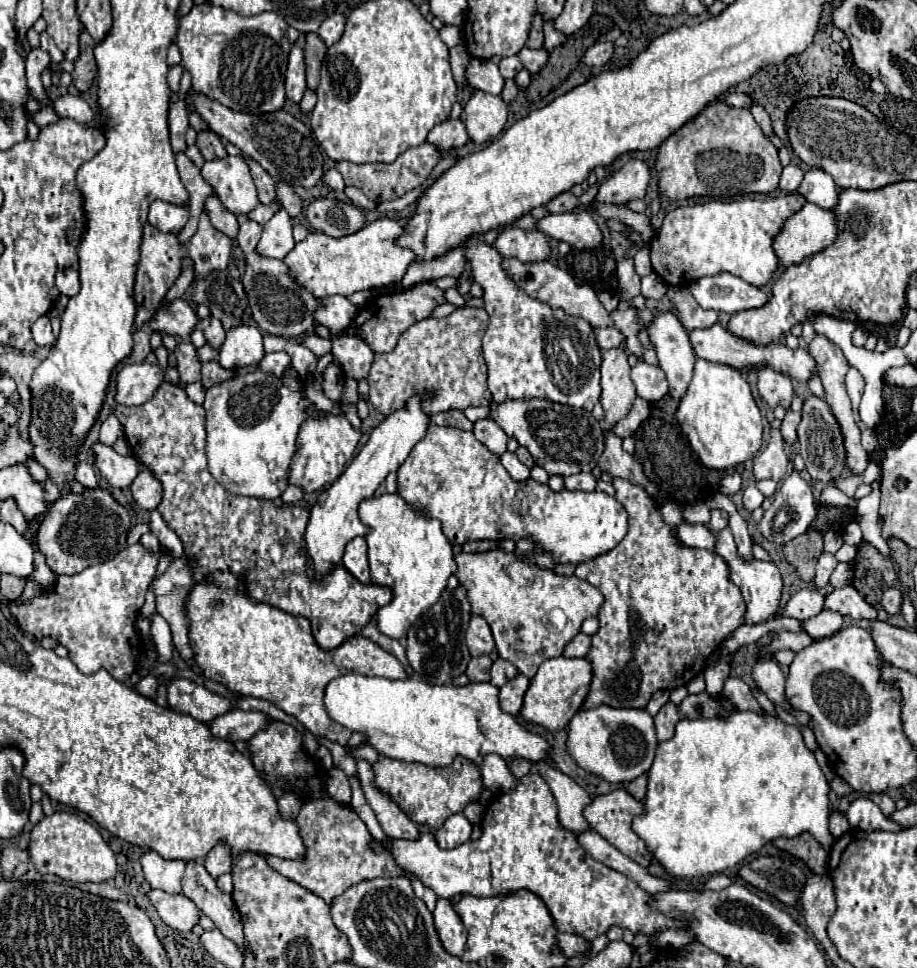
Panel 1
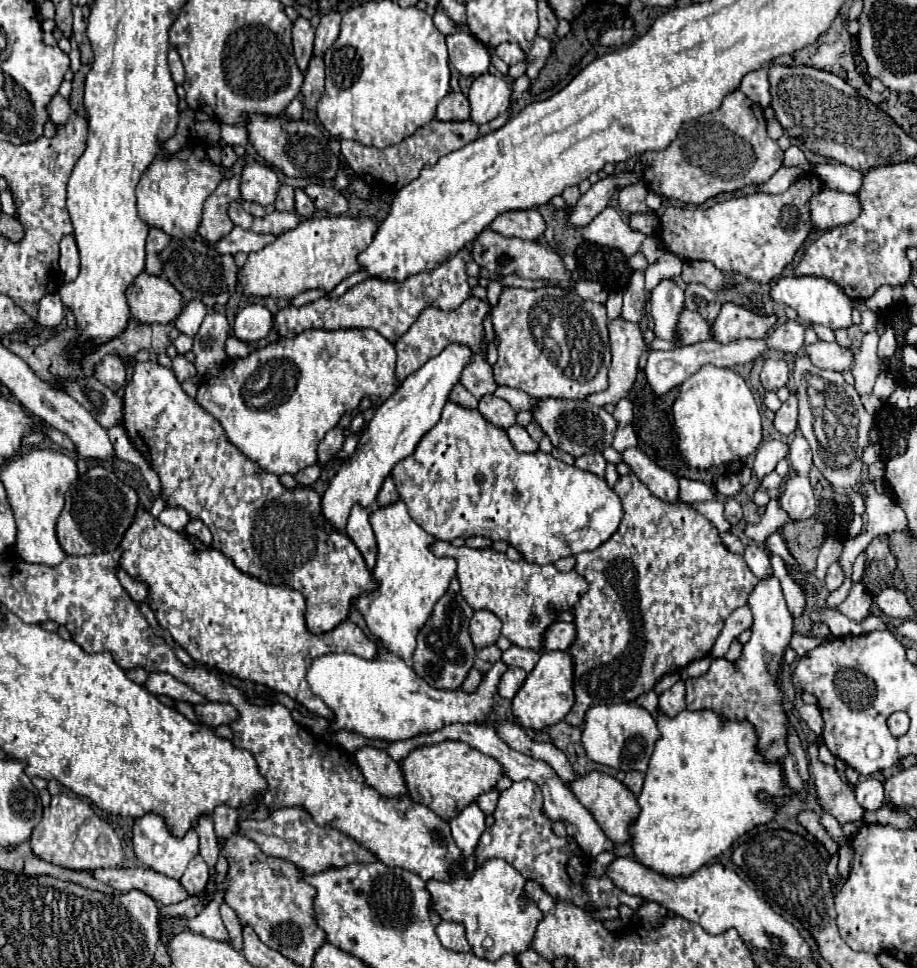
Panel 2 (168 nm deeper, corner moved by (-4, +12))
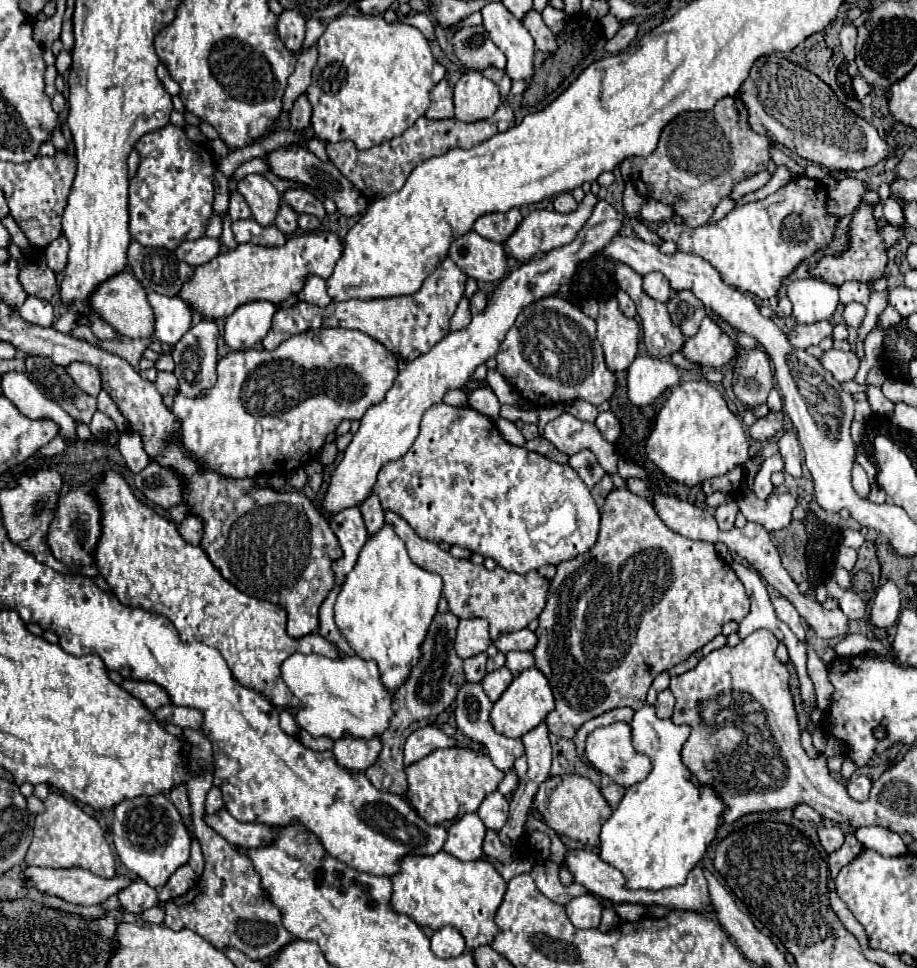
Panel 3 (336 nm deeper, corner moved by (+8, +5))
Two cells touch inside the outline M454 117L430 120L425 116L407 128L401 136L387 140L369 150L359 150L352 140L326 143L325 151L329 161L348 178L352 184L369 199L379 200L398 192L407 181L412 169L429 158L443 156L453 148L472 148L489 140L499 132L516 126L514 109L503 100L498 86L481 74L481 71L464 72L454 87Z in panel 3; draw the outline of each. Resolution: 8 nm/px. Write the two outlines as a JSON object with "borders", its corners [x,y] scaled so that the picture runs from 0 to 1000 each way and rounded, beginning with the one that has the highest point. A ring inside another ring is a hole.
{"borders":[[[[525,73],[506,74],[495,90],[495,122],[509,127],[531,124],[547,104],[543,89]]],[[[549,103],[535,122],[514,127],[503,126],[495,121],[469,124],[463,120],[458,120],[453,128],[444,132],[437,140],[422,145],[402,155],[391,155],[384,145],[377,145],[356,148],[354,156],[359,166],[370,175],[370,178],[379,184],[398,205],[408,209],[423,200],[434,198],[441,192],[449,175],[468,163],[483,161],[494,153],[515,153],[519,149],[533,145],[540,138],[552,136],[554,132],[563,130],[562,116],[555,108]]]]}

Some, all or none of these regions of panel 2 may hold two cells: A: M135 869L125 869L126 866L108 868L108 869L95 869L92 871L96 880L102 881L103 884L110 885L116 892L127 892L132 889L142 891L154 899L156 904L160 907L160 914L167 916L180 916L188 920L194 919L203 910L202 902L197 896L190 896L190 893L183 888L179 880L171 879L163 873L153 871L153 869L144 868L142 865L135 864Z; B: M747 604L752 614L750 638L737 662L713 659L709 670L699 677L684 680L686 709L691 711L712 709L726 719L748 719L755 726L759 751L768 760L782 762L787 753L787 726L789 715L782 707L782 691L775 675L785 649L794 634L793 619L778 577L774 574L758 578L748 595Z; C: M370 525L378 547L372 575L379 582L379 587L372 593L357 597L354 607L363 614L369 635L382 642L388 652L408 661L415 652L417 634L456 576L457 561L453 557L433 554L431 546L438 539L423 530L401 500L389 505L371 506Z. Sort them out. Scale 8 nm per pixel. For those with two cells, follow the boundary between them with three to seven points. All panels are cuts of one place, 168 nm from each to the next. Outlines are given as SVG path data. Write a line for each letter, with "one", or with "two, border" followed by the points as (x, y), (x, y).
A: two, border (190, 896), (173, 904), (160, 907)
B: one
C: one

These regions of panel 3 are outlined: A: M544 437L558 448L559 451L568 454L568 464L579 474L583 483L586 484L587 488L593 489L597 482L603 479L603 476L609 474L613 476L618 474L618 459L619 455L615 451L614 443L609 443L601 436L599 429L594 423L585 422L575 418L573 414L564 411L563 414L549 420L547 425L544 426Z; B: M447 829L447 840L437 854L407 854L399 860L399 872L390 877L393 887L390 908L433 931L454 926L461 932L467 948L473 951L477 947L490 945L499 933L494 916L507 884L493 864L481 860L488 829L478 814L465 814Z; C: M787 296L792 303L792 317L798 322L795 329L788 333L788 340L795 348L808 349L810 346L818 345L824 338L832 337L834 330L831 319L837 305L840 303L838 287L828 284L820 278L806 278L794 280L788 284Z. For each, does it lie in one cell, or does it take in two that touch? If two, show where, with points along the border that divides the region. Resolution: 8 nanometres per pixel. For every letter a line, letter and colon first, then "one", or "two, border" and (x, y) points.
A: two, border (569, 457), (581, 449), (588, 448), (594, 453), (596, 460), (606, 472)
B: two, border (442, 850), (444, 849), (460, 859), (468, 861), (480, 860)
C: two, border (828, 319), (821, 319), (813, 323), (798, 323)

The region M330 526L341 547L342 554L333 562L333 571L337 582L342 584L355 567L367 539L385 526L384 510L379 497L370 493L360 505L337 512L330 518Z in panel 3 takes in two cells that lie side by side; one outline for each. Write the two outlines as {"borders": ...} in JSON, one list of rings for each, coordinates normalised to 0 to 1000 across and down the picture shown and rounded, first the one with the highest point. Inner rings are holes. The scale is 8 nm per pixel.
{"borders":[[[[403,509],[402,512],[390,522],[390,525],[394,528],[400,551],[402,551],[403,555],[411,552],[411,550],[420,543],[419,527],[411,510]]],[[[390,523],[376,525],[360,535],[361,549],[365,552],[372,574],[363,581],[368,601],[375,602],[389,582],[391,570],[403,556]]]]}

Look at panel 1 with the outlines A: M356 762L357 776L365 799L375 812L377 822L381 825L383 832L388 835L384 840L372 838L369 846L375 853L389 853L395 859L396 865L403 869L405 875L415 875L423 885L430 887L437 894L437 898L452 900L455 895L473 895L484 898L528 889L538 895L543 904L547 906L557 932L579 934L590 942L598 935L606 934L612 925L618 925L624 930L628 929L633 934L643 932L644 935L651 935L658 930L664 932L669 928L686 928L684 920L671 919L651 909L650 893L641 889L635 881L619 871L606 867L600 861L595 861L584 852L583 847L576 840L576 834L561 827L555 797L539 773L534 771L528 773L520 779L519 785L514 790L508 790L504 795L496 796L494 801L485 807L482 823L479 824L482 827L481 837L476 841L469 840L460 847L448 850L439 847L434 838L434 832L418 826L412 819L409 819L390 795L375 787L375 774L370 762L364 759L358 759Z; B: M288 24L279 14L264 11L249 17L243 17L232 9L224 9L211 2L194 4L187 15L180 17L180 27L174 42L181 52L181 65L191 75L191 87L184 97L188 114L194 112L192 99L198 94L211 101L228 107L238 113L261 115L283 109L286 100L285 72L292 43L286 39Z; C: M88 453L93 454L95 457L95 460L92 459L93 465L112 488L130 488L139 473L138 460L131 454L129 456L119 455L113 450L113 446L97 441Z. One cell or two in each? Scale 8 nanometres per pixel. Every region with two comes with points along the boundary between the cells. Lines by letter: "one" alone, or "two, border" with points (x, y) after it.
A: two, border (421, 828), (418, 835), (414, 838), (388, 836)
B: one
C: one

